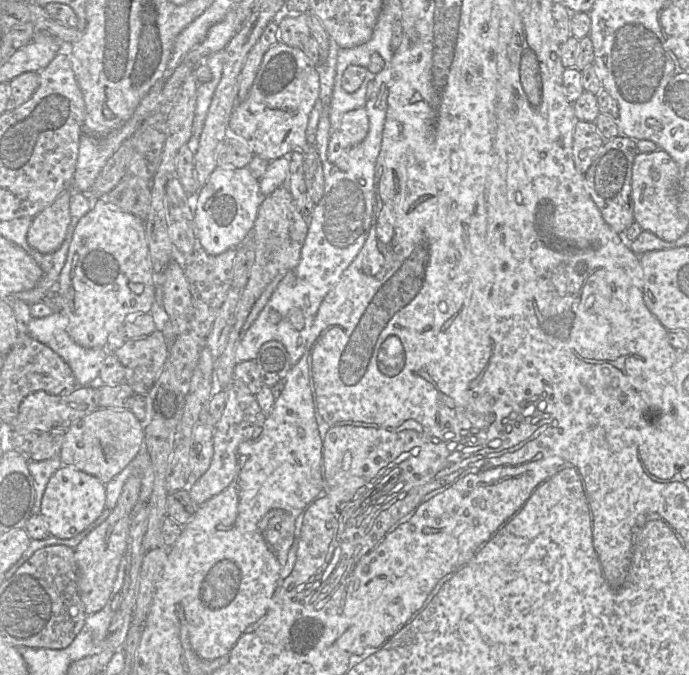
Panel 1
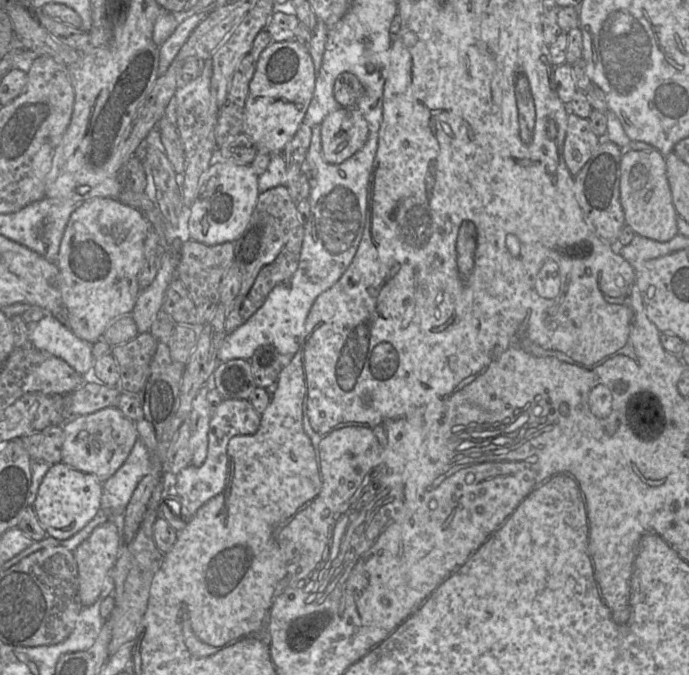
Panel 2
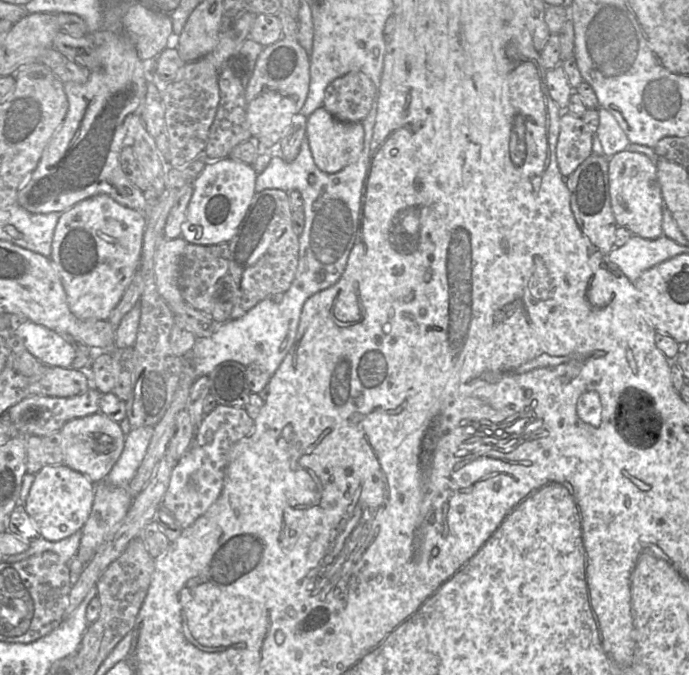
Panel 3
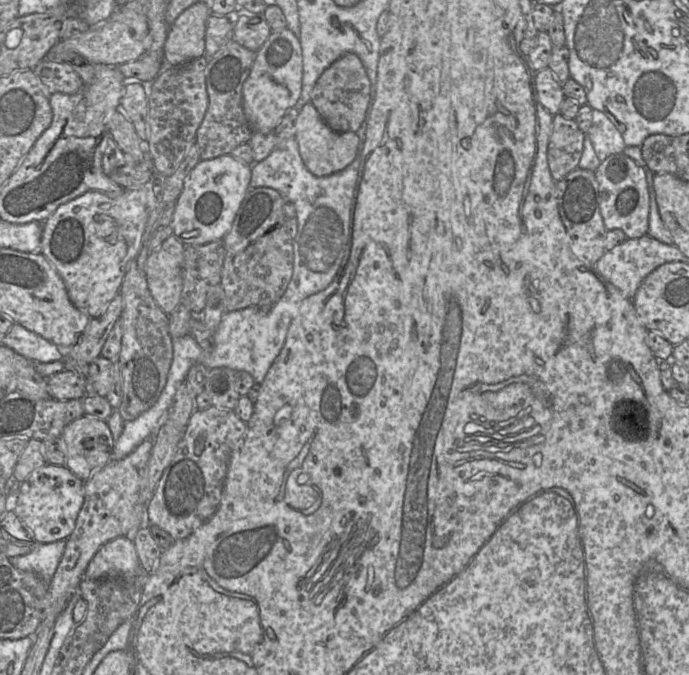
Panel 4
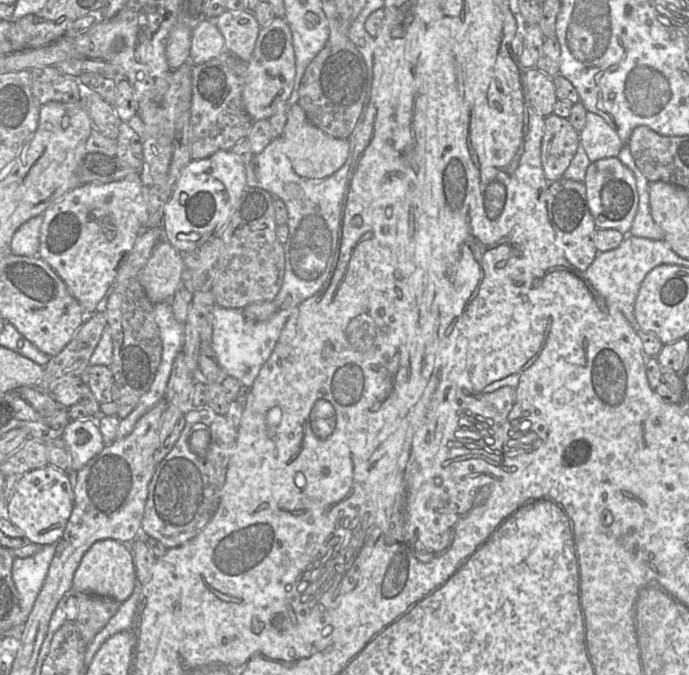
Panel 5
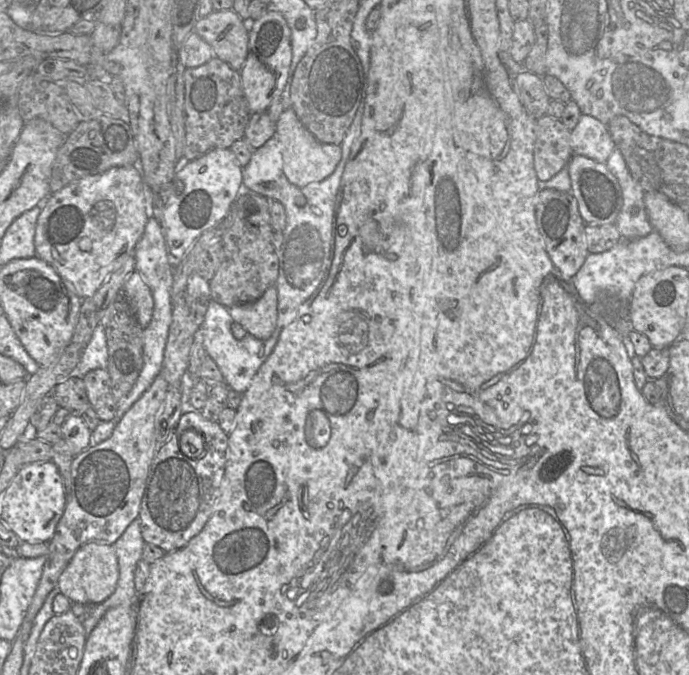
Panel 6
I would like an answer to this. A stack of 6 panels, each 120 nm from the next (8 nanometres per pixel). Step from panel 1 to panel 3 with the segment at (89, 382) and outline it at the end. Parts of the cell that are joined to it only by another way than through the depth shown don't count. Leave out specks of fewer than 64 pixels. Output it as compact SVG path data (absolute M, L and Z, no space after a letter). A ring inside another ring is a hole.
M31 321L21 324L13 332L44 365L72 368L76 353L64 335Z

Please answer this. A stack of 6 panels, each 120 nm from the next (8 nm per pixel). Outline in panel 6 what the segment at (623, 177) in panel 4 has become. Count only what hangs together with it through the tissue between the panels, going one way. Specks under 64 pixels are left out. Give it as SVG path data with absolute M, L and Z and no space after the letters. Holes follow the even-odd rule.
M572 155L567 164L567 171L571 182L570 193L577 201L579 213L585 224L614 224L622 206L621 189L606 163L599 163L581 155Z

